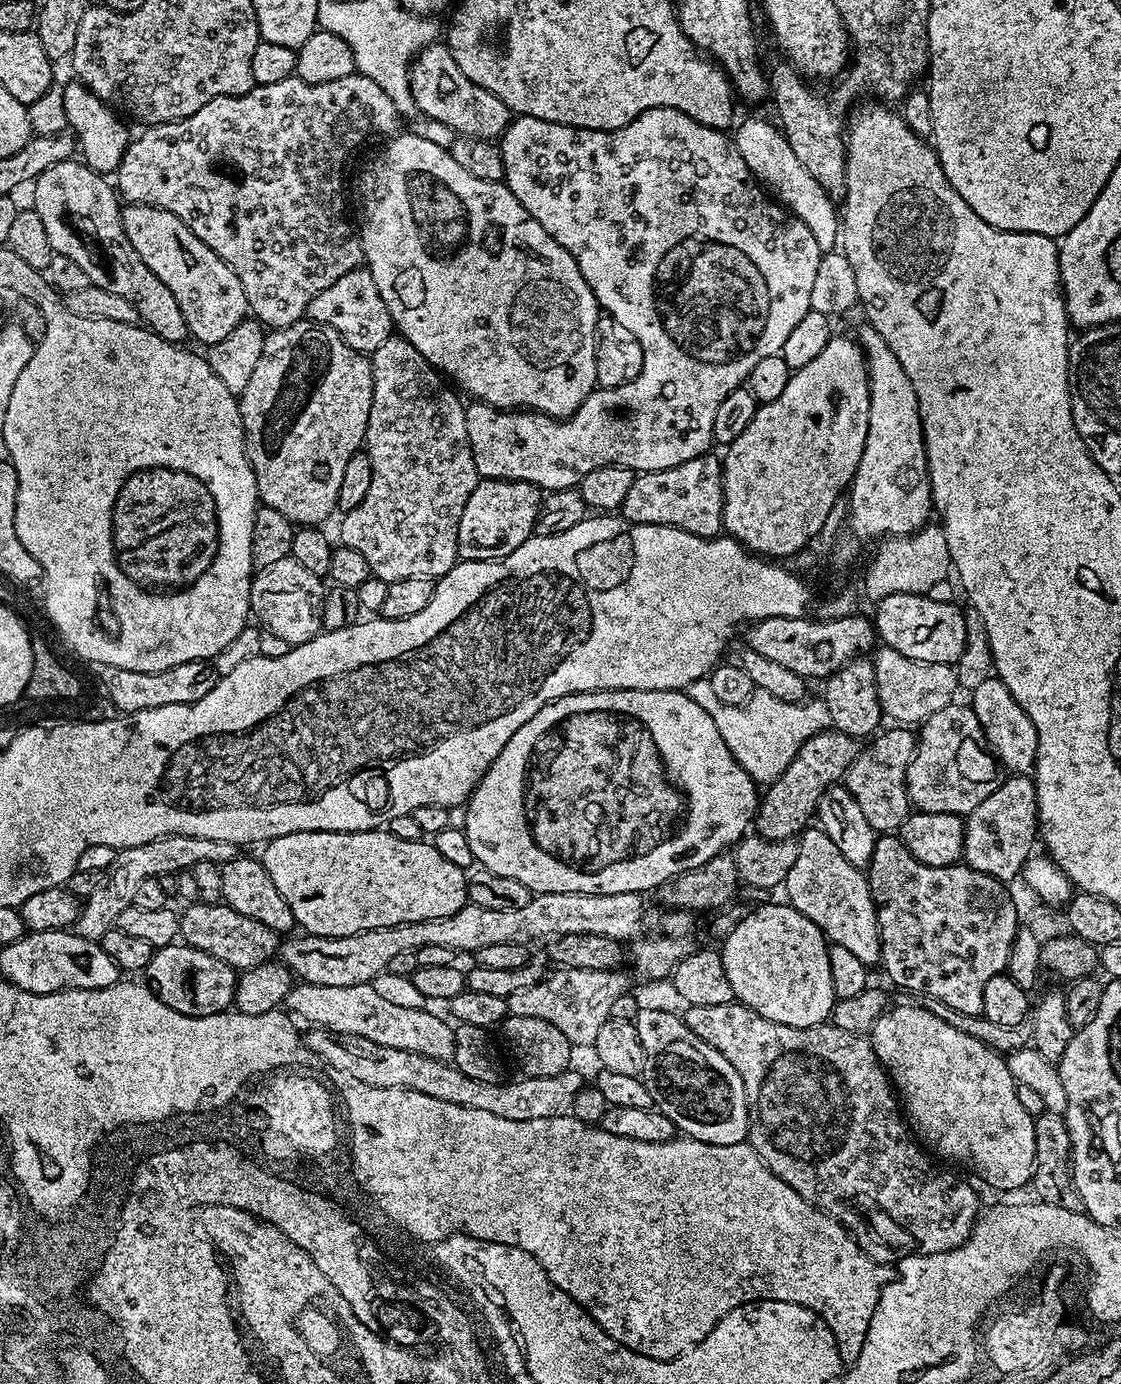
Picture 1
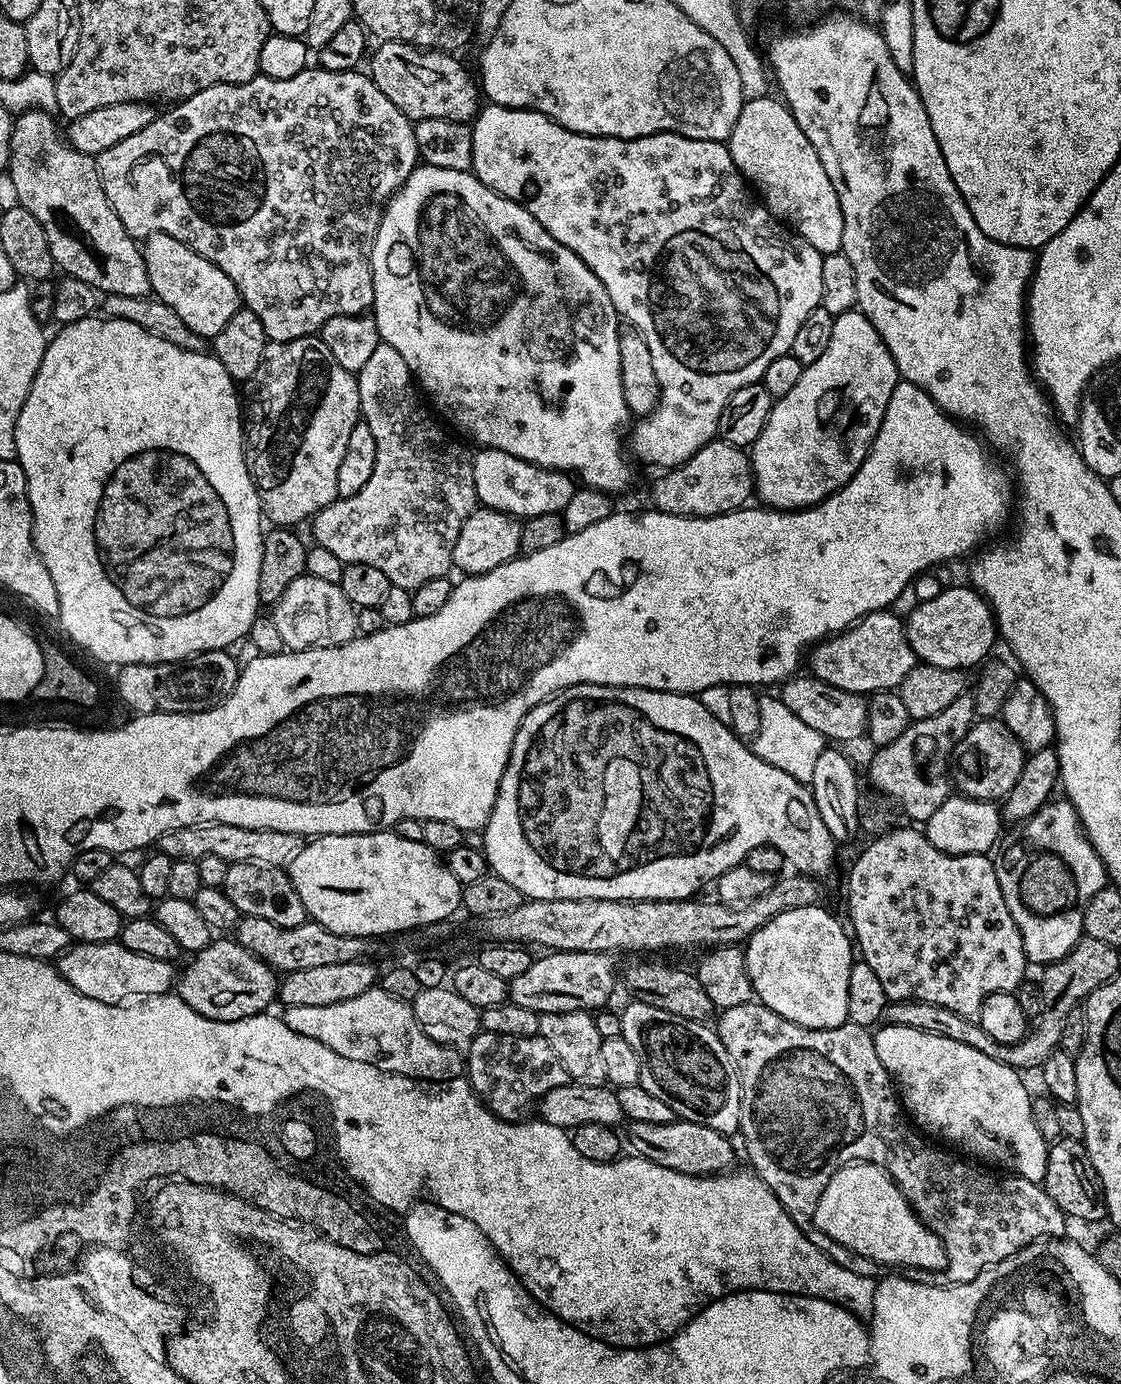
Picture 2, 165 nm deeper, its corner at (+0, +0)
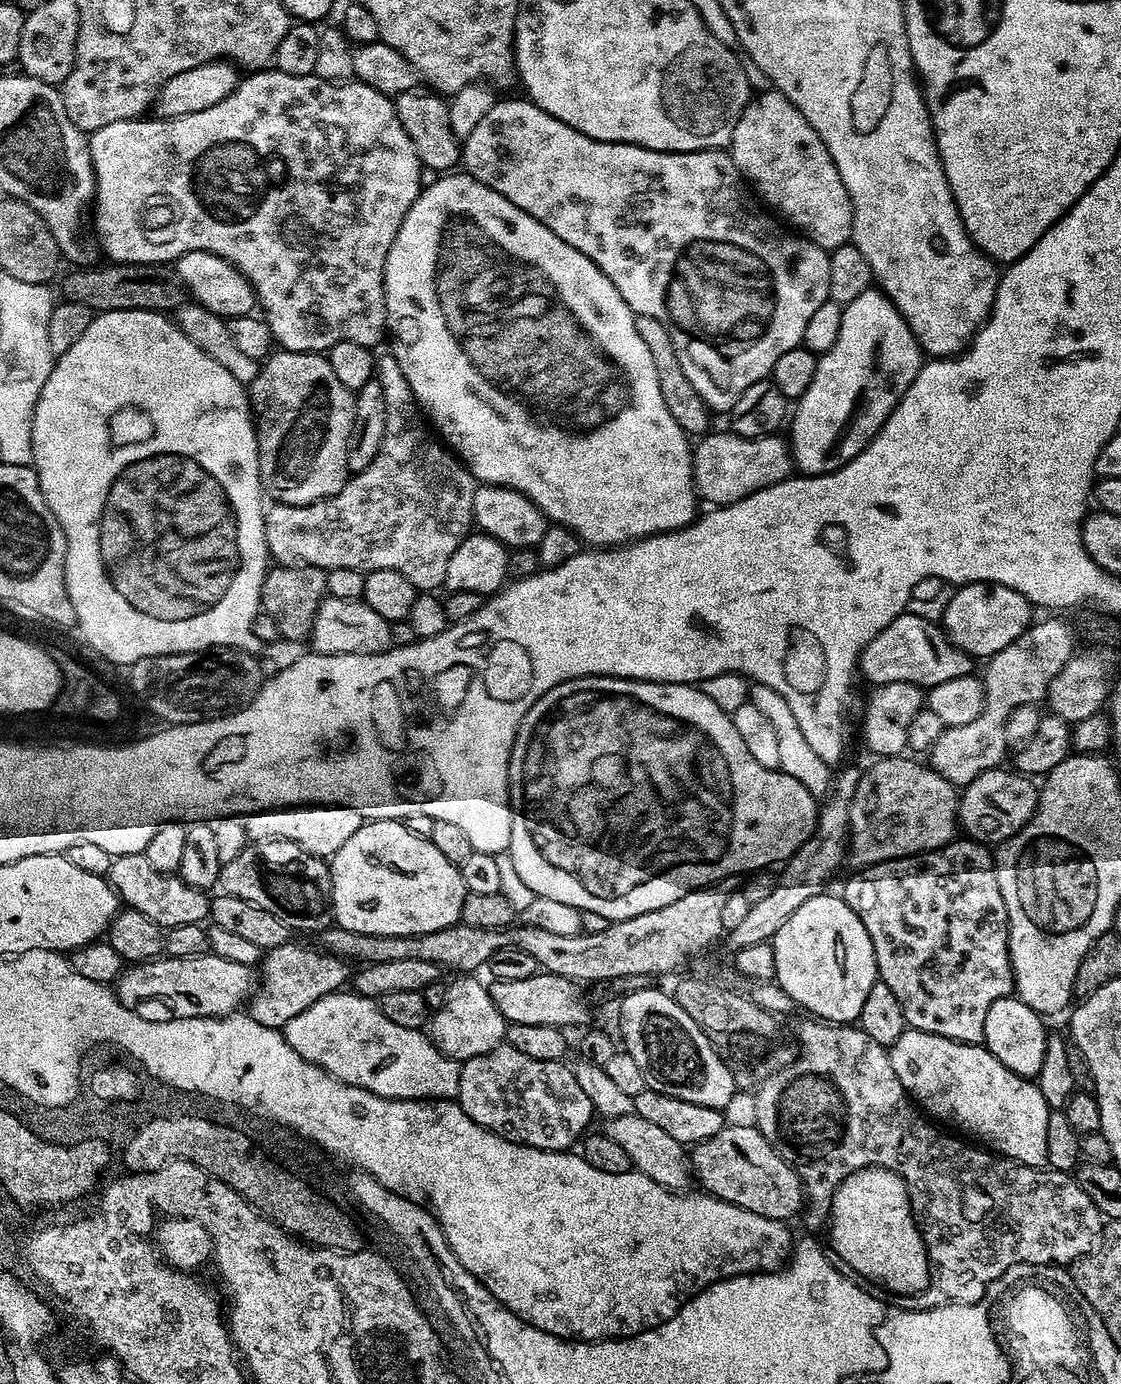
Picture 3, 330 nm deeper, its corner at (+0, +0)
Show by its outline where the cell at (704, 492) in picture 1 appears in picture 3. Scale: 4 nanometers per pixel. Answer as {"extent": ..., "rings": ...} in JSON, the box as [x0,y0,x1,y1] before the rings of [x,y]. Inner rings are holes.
{"extent":[692,431,793,505],"rings":[[[709,431],[695,441],[692,449],[692,482],[696,486],[699,499],[709,500],[709,505],[733,504],[766,486],[793,475],[792,450],[783,435],[739,436],[736,432]]]}

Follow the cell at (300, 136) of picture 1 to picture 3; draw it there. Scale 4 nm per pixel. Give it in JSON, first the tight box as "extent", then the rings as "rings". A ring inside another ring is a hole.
{"extent":[88,70,422,354],"rings":[[[256,70],[245,76],[248,77],[245,80],[243,77],[236,89],[222,98],[222,102],[206,110],[198,110],[198,114],[186,114],[178,120],[137,118],[110,122],[110,126],[102,126],[88,136],[92,168],[96,172],[96,213],[90,216],[94,239],[101,253],[117,264],[168,266],[188,252],[209,252],[222,258],[252,283],[262,318],[270,326],[273,341],[283,351],[324,354],[338,342],[358,342],[375,349],[383,336],[385,339],[388,326],[384,297],[386,258],[410,206],[422,191],[422,165],[414,150],[414,142],[410,142],[406,130],[402,130],[402,122],[398,122],[393,97],[383,96],[355,78],[347,82],[333,82],[315,74],[295,76],[275,70]]]}

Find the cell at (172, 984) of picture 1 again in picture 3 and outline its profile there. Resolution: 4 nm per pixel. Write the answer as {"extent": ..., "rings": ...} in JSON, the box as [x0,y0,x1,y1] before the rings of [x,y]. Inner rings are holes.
{"extent":[250,942,349,1030],"rings":[[[289,942],[263,953],[258,965],[258,983],[250,997],[250,1015],[258,1024],[283,1030],[286,1022],[302,1014],[306,1006],[314,1006],[318,998],[339,992],[349,983],[349,961],[324,951],[323,947],[315,947]]]}

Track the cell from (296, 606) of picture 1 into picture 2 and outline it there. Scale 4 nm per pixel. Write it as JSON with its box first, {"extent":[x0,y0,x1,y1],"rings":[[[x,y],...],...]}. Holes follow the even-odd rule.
{"extent":[270,574,357,652],"rings":[[[305,574],[290,582],[286,594],[271,605],[270,615],[274,626],[278,626],[285,649],[305,652],[308,648],[333,648],[355,640],[357,611],[338,584]]]}

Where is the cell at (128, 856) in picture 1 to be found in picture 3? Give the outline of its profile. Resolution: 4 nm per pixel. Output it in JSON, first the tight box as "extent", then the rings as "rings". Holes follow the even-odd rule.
{"extent":[244,804,366,858],"rings":[[[305,804],[290,808],[264,808],[244,816],[249,841],[285,840],[300,844],[311,856],[330,858],[366,823],[364,815],[350,806],[337,804]]]}

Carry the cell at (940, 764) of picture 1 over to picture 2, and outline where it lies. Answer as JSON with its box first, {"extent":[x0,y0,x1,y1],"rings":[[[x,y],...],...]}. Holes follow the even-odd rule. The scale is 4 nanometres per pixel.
{"extent":[954,718,1026,802],"rings":[[[980,718],[973,723],[968,731],[966,744],[972,747],[972,760],[964,764],[960,773],[955,773],[954,784],[961,793],[975,800],[989,802],[1003,801],[1004,797],[1014,790],[1014,782],[1022,774],[1026,759],[1026,750],[1018,742],[1018,738],[1004,725],[1000,718]]]}

